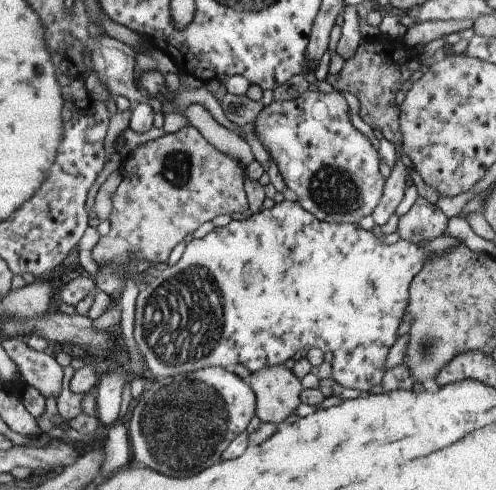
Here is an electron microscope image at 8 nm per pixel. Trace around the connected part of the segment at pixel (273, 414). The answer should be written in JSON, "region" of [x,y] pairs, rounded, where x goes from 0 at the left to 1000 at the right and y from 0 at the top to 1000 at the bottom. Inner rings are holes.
{"region":[[[569,747],[536,751],[532,759],[516,759],[504,767],[500,784],[516,796],[520,820],[516,820],[516,849],[528,865],[573,865],[589,861],[597,853],[597,837],[609,824],[609,776],[593,763],[593,755]]]}

